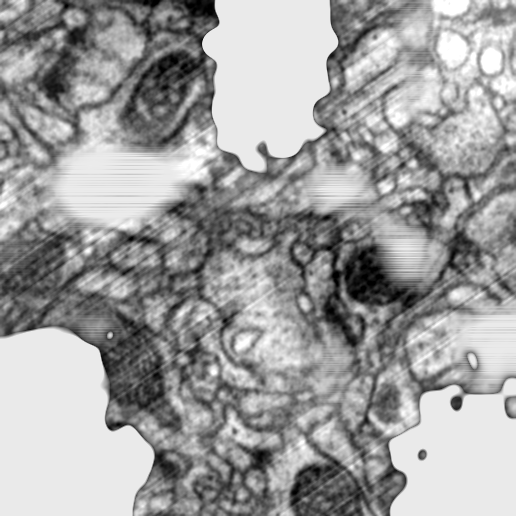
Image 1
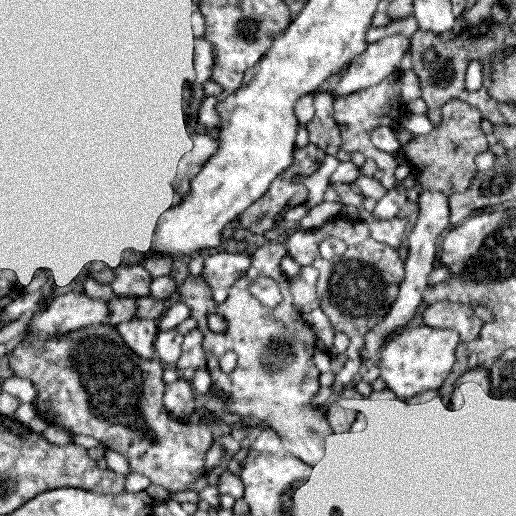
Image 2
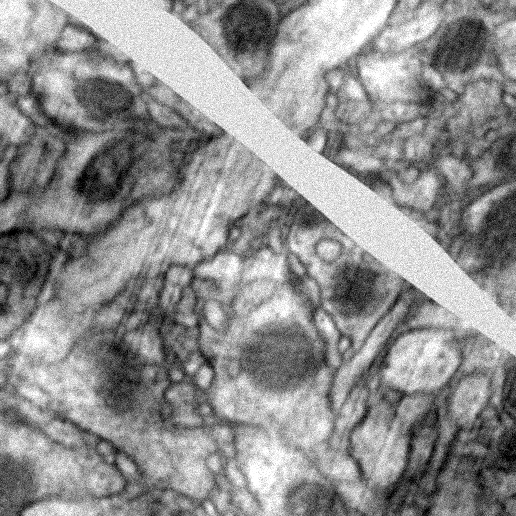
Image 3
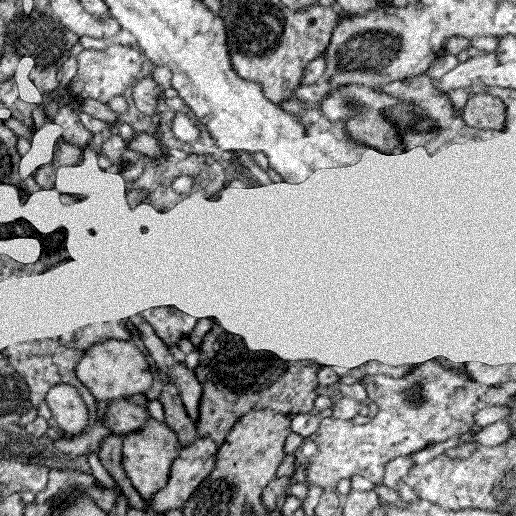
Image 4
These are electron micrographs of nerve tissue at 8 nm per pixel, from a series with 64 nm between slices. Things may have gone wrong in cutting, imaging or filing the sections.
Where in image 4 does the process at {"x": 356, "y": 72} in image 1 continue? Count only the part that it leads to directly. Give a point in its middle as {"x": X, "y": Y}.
{"x": 68, "y": 9}

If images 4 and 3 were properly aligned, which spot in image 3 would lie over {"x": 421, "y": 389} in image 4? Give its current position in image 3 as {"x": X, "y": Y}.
{"x": 112, "y": 378}

